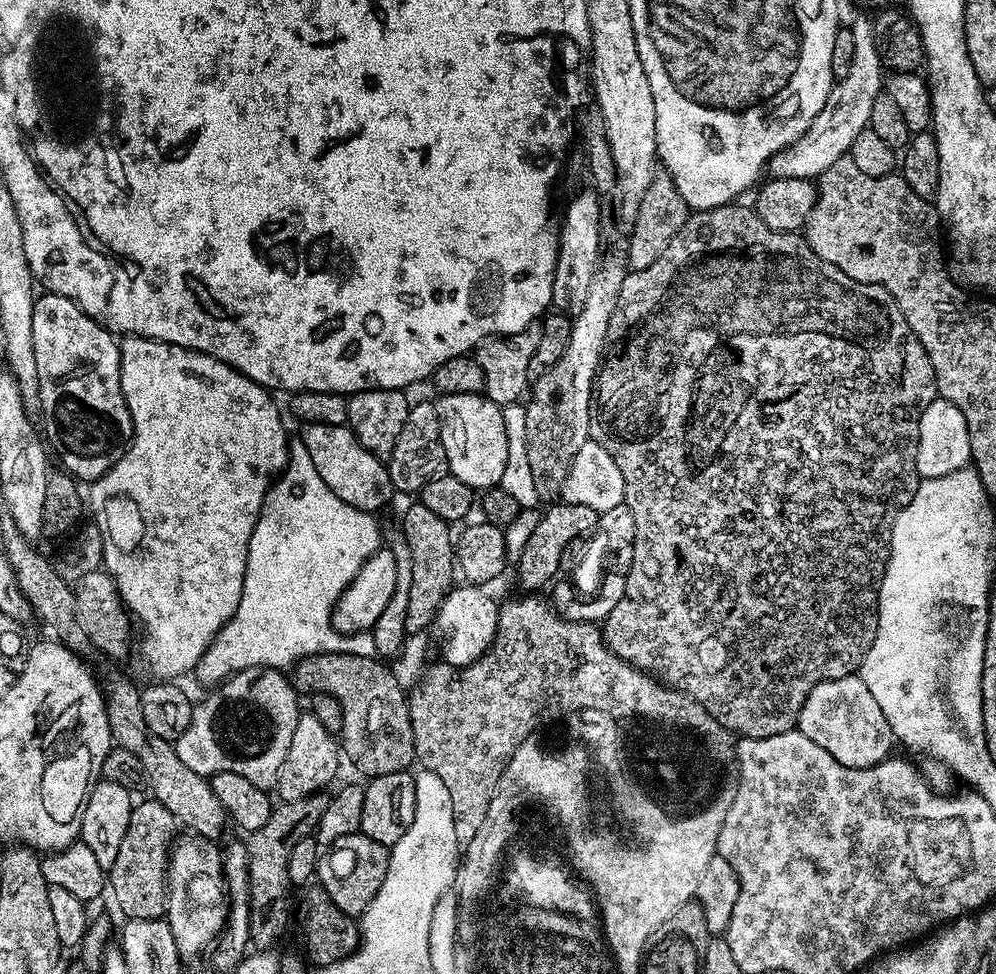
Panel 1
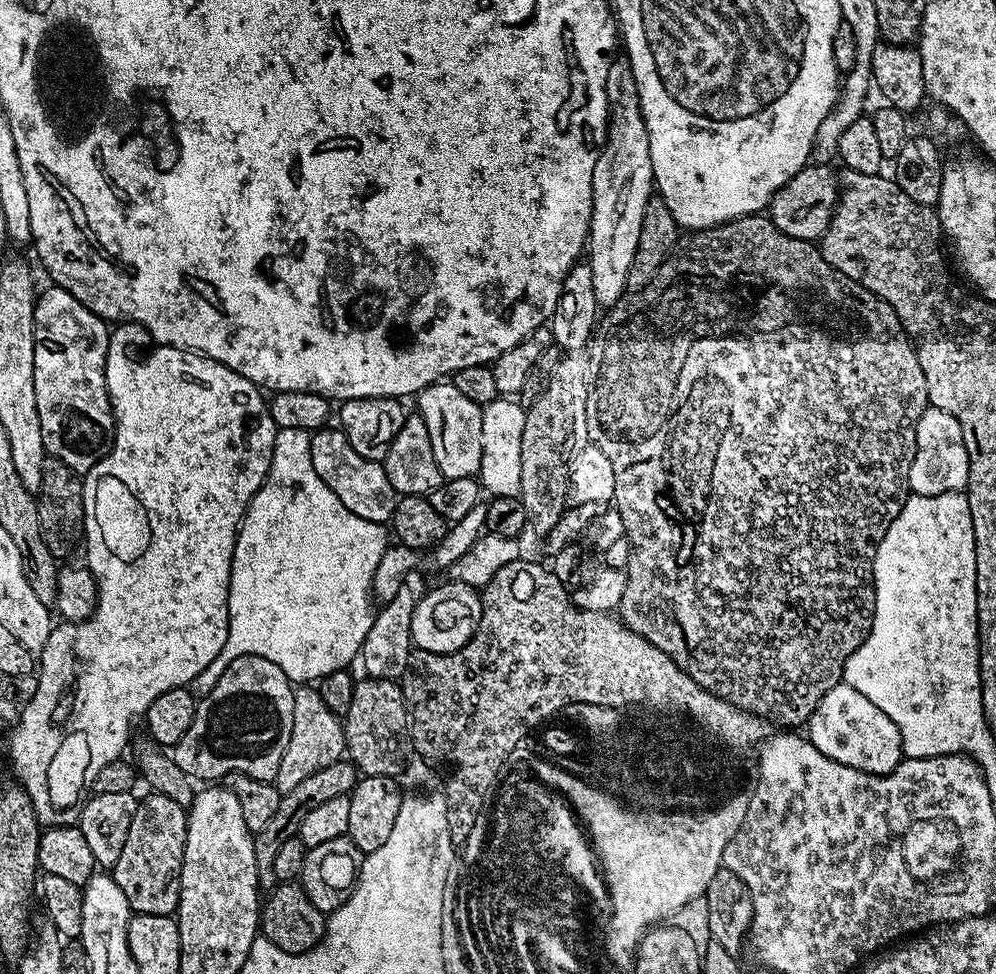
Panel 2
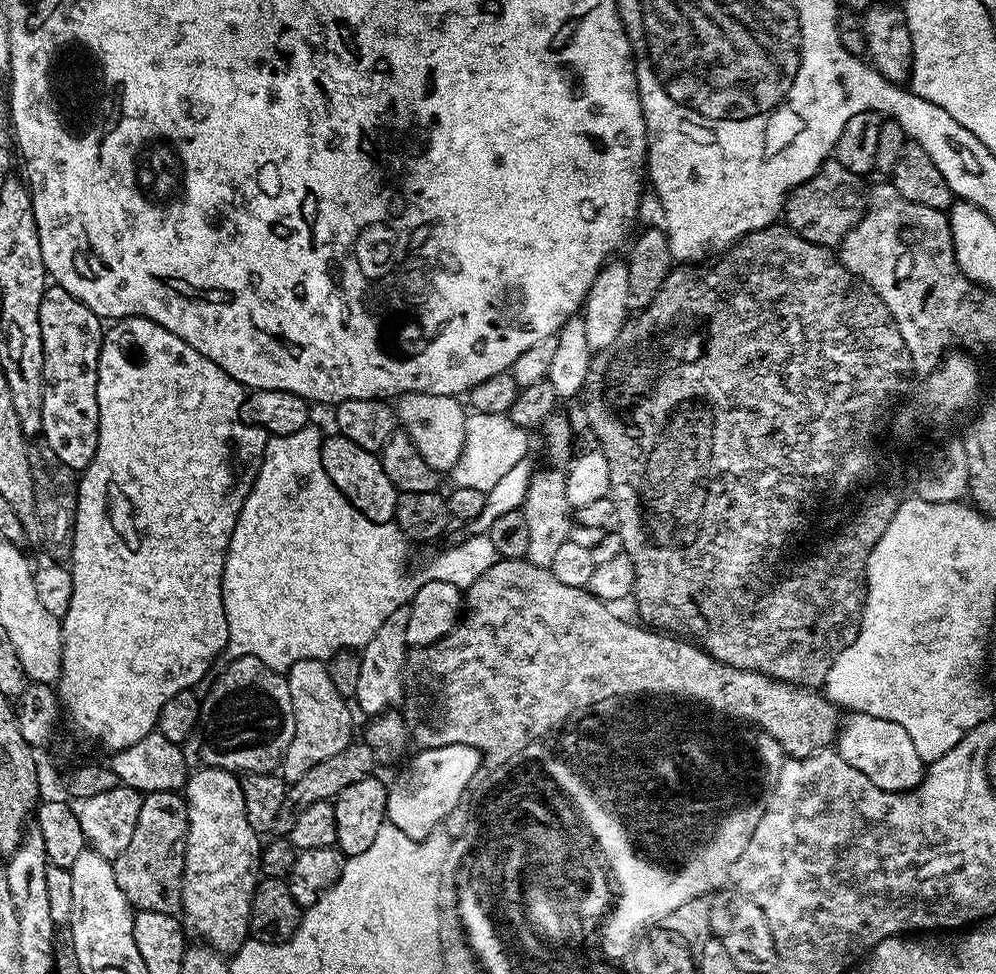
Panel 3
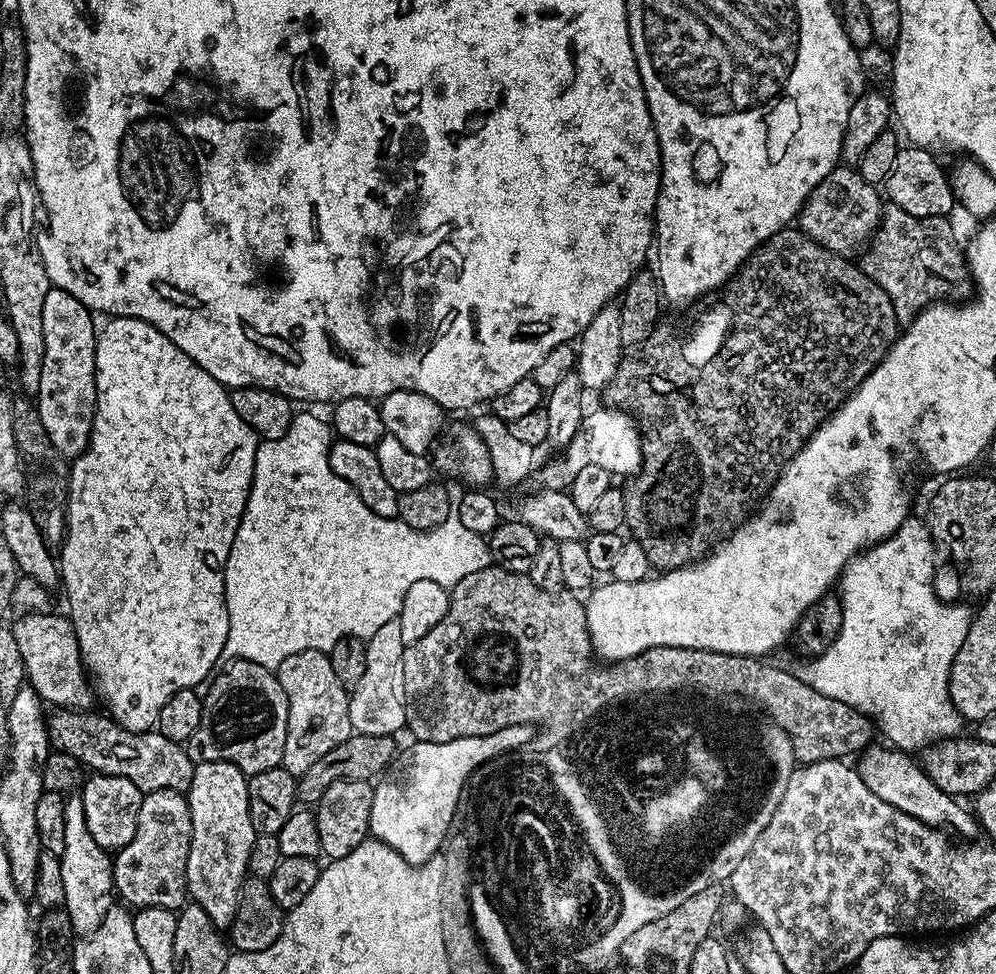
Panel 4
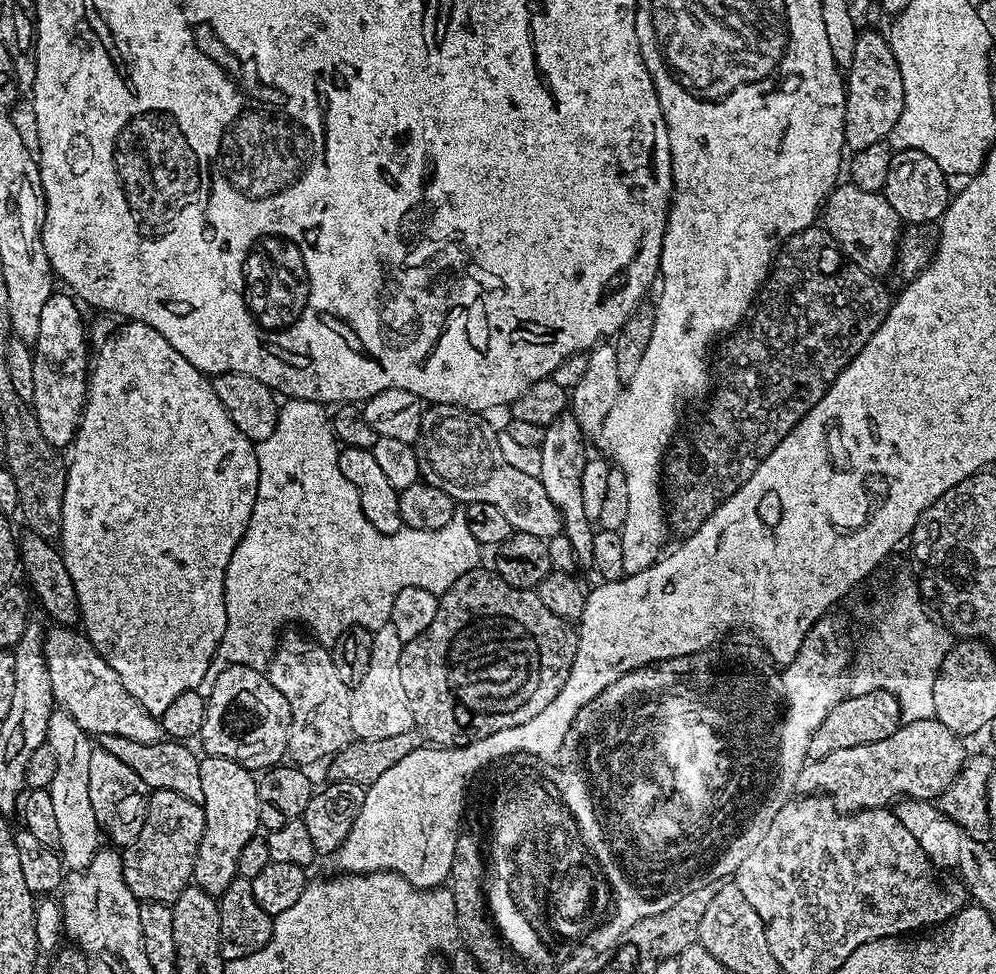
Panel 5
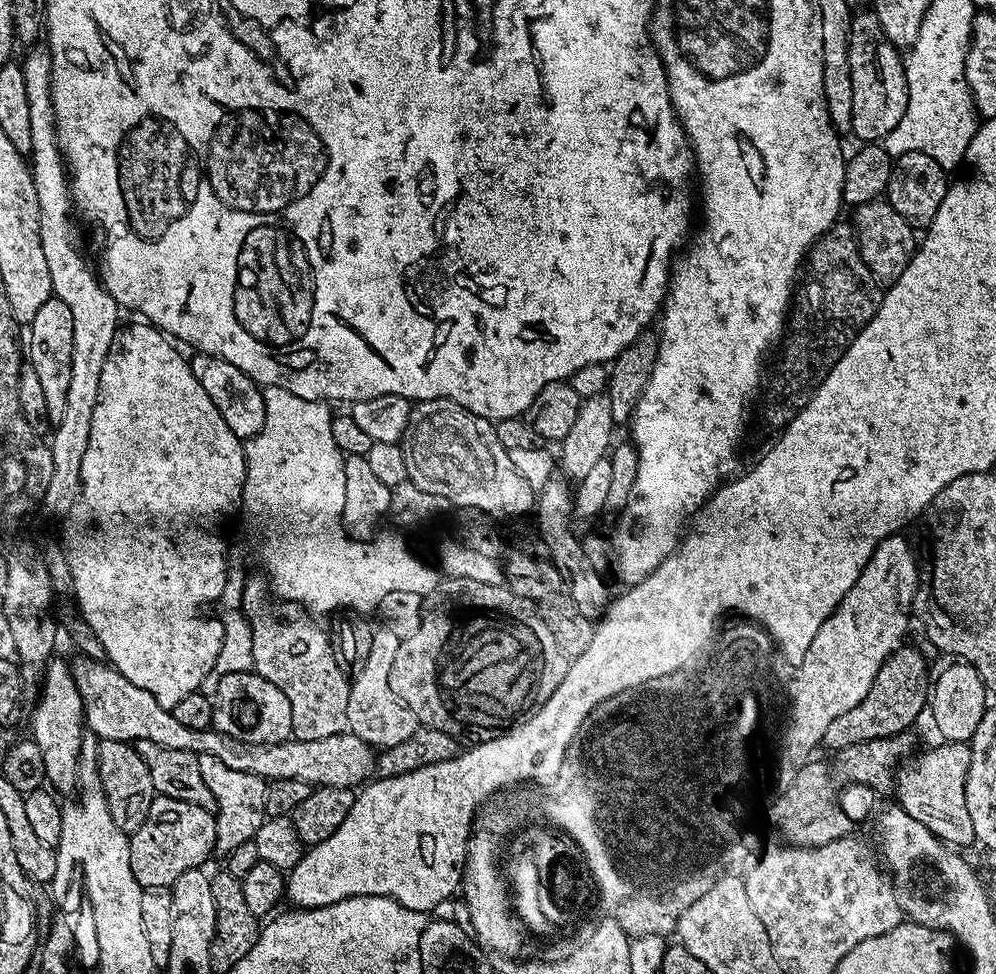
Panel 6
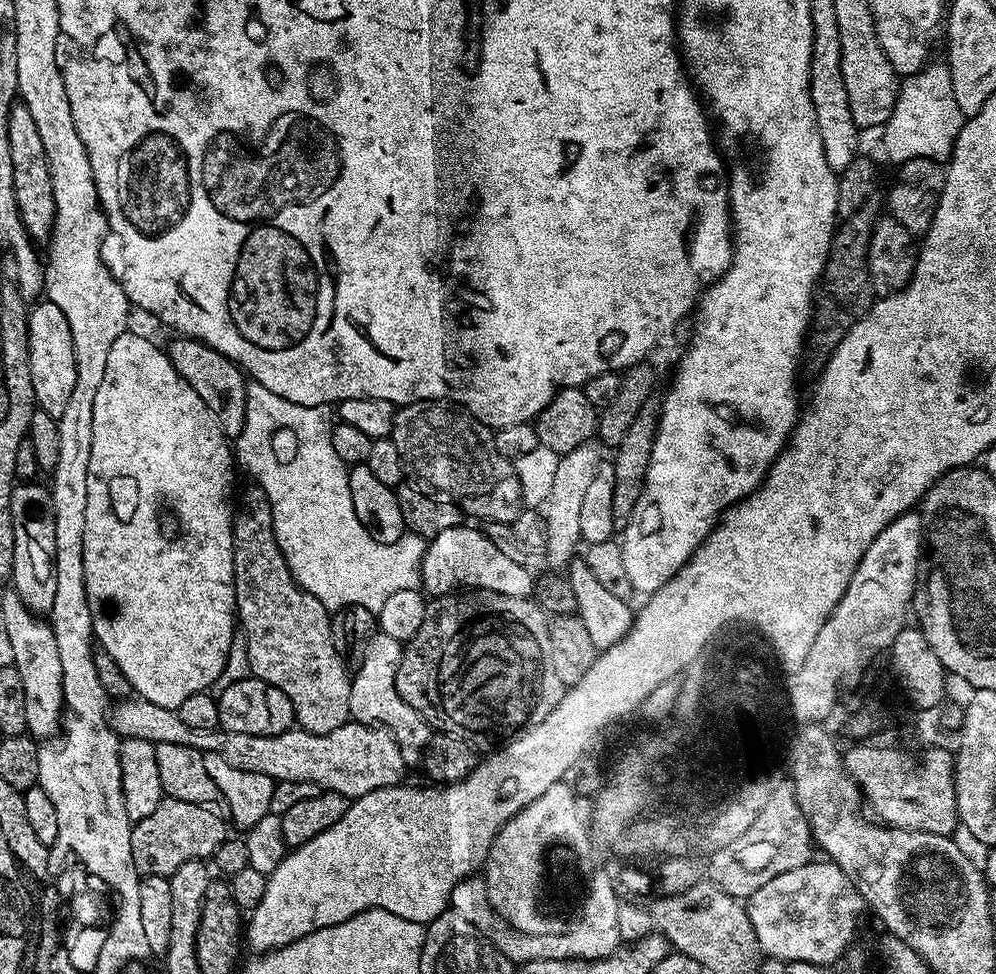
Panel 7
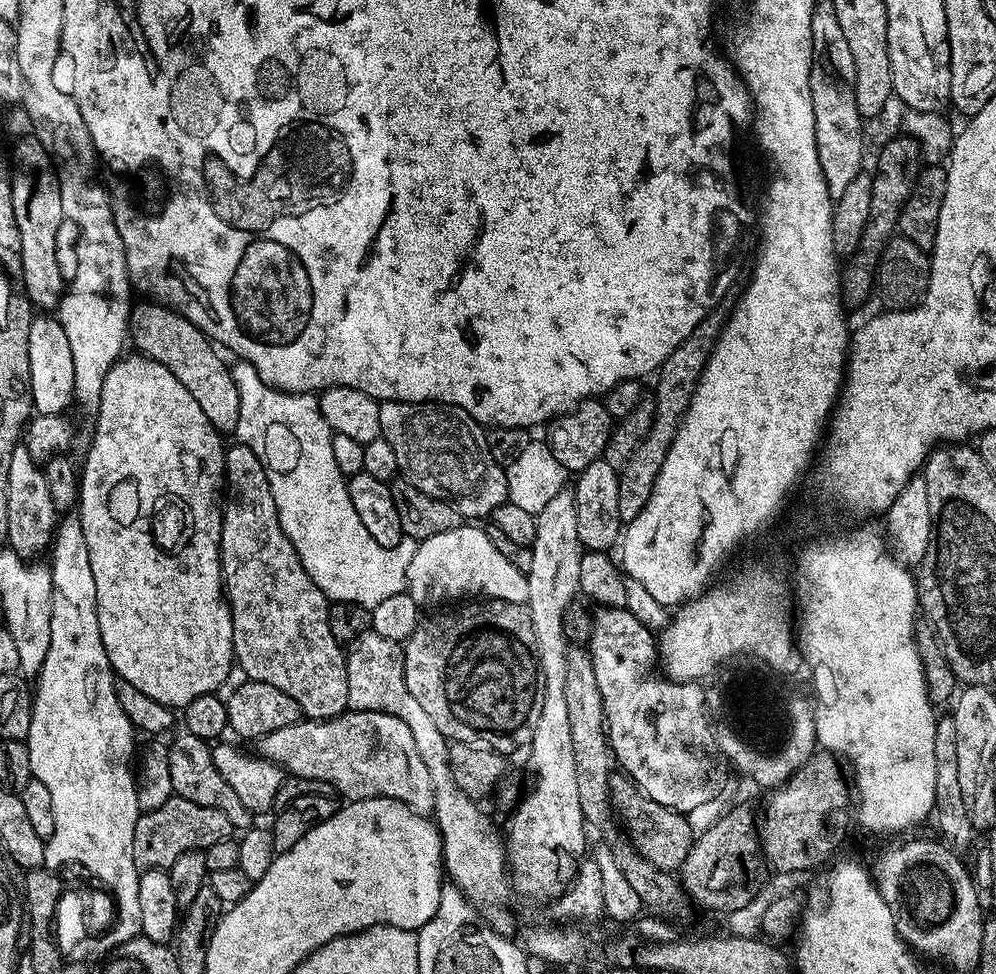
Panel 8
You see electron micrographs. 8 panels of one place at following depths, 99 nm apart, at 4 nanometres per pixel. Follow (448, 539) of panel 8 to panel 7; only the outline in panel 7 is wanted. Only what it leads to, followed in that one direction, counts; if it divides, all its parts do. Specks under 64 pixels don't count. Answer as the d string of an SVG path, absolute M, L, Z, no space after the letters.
M461 524L444 530L427 543L418 578L423 591L434 598L451 595L457 588L466 585L488 588L494 593L506 594L507 597L529 597L534 590L534 576L526 569L524 564L507 558L481 529L474 530Z

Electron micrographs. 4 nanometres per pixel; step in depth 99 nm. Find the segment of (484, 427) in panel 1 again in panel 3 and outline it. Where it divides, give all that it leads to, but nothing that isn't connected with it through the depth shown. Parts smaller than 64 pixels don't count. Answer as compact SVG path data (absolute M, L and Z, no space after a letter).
M405 392L395 401L394 407L399 427L412 439L418 454L422 454L426 462L430 462L435 472L444 474L455 466L466 442L466 426L469 418L465 405L457 397Z

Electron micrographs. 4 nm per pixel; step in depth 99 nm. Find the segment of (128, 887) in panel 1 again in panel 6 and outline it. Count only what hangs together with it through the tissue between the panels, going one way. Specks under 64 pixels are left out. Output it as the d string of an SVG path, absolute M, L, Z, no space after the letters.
M157 795L150 806L150 814L146 814L146 822L137 832L131 833L128 845L130 846L130 870L134 870L134 878L144 890L168 890L186 870L199 868L208 855L213 855L216 846L216 817L202 806L194 806L185 800Z

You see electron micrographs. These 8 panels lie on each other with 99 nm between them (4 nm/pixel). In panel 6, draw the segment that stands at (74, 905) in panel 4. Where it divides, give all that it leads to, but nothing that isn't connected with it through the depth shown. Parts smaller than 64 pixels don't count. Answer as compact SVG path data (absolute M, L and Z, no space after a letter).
M53 658L48 661L42 672L44 685L32 712L32 732L30 738L42 750L42 762L46 762L47 783L57 793L68 792L77 787L76 771L80 761L82 742L86 735L84 722L84 699L80 697L78 686L72 677L69 661Z

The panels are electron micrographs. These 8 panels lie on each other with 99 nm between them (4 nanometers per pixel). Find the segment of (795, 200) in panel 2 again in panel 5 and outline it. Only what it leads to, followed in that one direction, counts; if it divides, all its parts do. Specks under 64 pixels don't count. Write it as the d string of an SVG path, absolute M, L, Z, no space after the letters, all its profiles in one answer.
M851 182L837 183L827 200L824 201L822 227L830 234L830 238L834 238L834 242L848 257L848 261L854 266L866 270L869 275L884 278L888 271L891 273L895 269L896 254L902 235L902 222L898 218L898 214L894 214L894 206L890 206L890 202L886 202L883 192L867 192L854 186Z

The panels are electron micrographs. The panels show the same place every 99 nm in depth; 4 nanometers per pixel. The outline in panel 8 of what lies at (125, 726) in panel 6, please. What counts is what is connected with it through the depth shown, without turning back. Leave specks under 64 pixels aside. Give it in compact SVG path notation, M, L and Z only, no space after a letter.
M349 710L329 720L301 718L297 724L282 726L282 730L274 730L260 737L255 741L254 748L263 759L274 762L284 769L288 776L301 776L314 778L318 782L330 782L332 789L348 796L344 798L349 801L385 796L401 800L415 812L428 814L434 809L434 786L430 782L430 770L426 770L422 757L418 754L418 746L414 746L410 726L406 726L402 718L394 718L385 712Z

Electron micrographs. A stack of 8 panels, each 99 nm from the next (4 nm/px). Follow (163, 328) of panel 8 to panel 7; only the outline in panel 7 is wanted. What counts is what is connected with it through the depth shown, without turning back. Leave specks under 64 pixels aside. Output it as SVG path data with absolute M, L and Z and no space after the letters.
M176 338L172 345L167 345L166 351L174 370L178 370L178 374L182 374L186 382L190 382L190 387L198 394L198 398L206 402L225 436L240 436L246 422L246 390L249 386L242 369L233 360L227 360L222 354L218 354L218 350L206 346L201 340Z

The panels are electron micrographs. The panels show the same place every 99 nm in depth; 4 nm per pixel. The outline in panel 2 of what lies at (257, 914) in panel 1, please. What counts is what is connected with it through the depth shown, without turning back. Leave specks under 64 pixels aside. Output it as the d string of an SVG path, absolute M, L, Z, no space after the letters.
M341 758L338 762L326 766L326 770L318 770L318 774L310 774L310 778L306 778L300 785L294 786L294 790L281 795L274 818L270 818L270 822L266 822L266 826L262 826L262 830L255 833L254 836L254 854L256 855L256 865L260 871L261 885L272 886L277 883L276 876L272 872L274 854L278 854L278 846L282 846L282 842L286 842L286 838L299 833L302 818L306 818L306 814L310 814L310 810L322 806L322 802L330 802L330 798L351 793L357 779L356 765L352 763L351 759Z

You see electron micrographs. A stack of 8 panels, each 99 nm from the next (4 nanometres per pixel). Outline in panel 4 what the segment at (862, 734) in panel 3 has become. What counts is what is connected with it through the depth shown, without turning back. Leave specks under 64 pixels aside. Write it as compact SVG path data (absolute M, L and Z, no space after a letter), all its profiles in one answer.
M869 746L859 753L858 771L862 782L882 798L882 802L890 802L898 810L918 818L924 824L933 826L945 826L949 824L956 832L961 832L964 838L968 838L972 831L978 828L978 821L971 811L963 808L961 801L955 796L946 794L928 777L927 772L919 763L912 761L909 753L895 747L883 746L876 748Z

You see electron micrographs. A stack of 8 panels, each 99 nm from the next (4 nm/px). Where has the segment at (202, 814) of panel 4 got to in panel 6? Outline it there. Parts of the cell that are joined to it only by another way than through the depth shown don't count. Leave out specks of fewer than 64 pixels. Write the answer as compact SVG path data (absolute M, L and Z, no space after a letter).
M214 754L198 755L198 770L202 770L202 778L206 786L210 786L210 794L214 794L216 803L216 846L215 851L227 854L238 850L242 842L255 840L256 831L266 819L266 790L268 784L264 777L246 774L242 770L230 770L222 758L214 758Z

